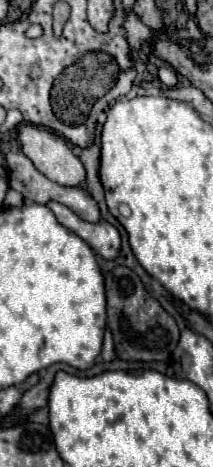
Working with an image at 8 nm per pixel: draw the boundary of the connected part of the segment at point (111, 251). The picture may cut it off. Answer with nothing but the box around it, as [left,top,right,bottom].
[48,201,120,259]

